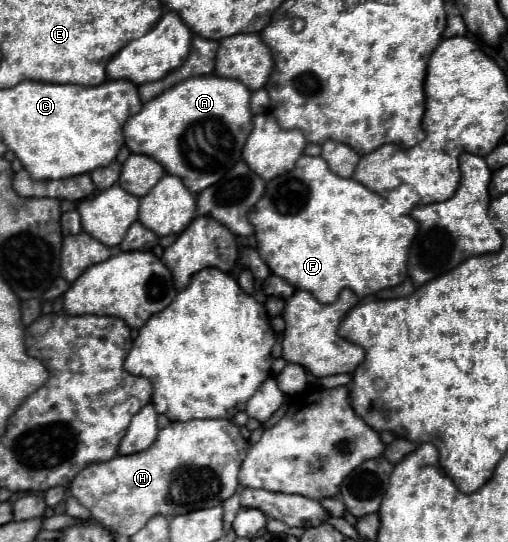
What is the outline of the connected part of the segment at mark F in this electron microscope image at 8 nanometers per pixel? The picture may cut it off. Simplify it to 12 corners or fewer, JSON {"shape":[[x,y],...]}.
{"shape":[[322,157],[250,213],[274,275],[320,303],[406,279],[416,221]]}

